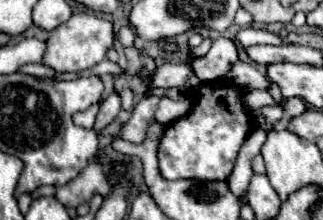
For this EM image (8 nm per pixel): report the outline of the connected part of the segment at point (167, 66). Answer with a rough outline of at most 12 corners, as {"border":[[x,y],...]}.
{"border":[[164,63],[148,89],[182,87],[190,75],[184,63]]}

